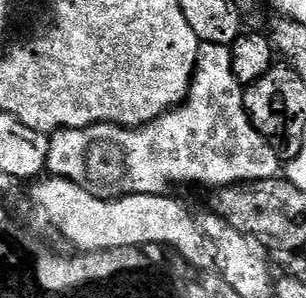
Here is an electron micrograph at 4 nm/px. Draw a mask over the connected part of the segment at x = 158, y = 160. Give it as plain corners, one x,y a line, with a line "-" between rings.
205,42
200,47
188,97
179,106
145,126
100,124
100,136
106,134
110,142
128,142
132,172
126,180
132,194
167,195
175,182
227,188
277,177
282,170
280,157
252,127
244,107
244,92
245,87
234,76
231,49

